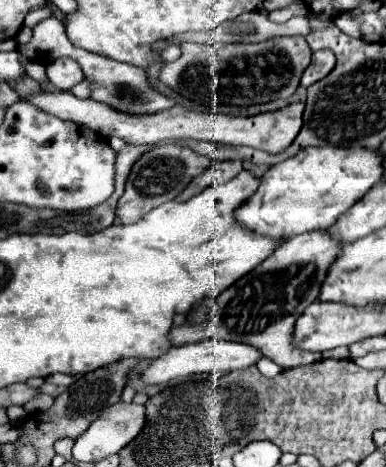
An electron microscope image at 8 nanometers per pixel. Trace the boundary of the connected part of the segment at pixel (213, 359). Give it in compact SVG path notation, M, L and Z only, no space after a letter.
M204 340L196 344L184 344L184 346L172 346L166 354L154 358L142 372L140 380L144 384L166 384L180 376L194 376L194 374L206 374L206 372L232 372L238 368L248 368L258 362L260 350L252 350L252 346L240 346L238 342L220 342L220 340Z

